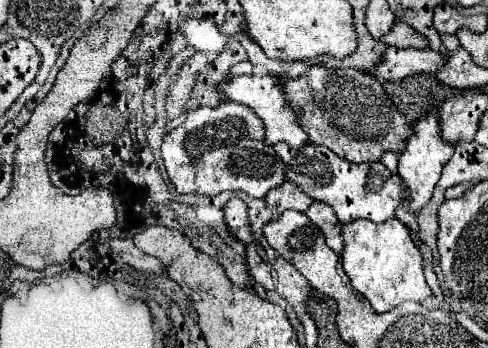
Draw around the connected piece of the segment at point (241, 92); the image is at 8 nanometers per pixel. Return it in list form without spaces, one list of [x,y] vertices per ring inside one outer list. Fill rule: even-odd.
[[[242,75],[242,77],[234,77],[226,85],[218,85],[218,91],[222,93],[224,99],[248,105],[250,109],[256,111],[256,115],[266,125],[266,143],[268,145],[276,145],[276,143],[284,141],[292,149],[300,149],[300,147],[304,147],[308,143],[308,135],[300,127],[300,117],[294,111],[294,107],[290,105],[290,101],[286,99],[286,93],[284,93],[284,89],[282,89],[282,85],[280,85],[280,81],[276,77],[272,77],[272,75],[264,75],[264,77]]]

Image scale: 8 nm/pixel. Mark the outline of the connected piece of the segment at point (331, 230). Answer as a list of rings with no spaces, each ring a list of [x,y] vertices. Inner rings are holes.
[[[314,201],[314,205],[308,207],[306,215],[324,231],[328,247],[334,249],[336,253],[340,253],[340,249],[344,249],[344,239],[340,237],[340,225],[342,223],[336,221],[336,213],[332,213],[332,207],[324,205],[320,201]]]

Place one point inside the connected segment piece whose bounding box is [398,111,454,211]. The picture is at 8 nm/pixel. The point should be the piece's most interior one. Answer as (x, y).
(420, 165)

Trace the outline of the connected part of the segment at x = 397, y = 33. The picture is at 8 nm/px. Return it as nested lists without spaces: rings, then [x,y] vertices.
[[[396,21],[394,27],[390,29],[390,33],[386,33],[382,37],[382,41],[386,45],[398,47],[398,49],[406,49],[406,47],[428,49],[428,39],[426,37],[420,37],[420,33],[414,33],[414,29],[408,27],[404,21]]]

